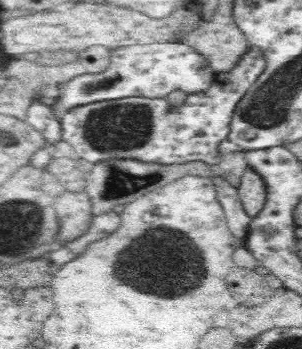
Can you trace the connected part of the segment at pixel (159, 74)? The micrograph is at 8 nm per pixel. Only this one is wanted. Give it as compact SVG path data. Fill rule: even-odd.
M182 41L153 44L118 45L110 52L110 64L101 73L77 75L65 83L59 83L57 101L50 105L52 114L57 116L63 111L79 107L84 112L100 101L121 99L131 96L163 98L173 90L187 92L205 91L214 80L216 71L211 62Z

